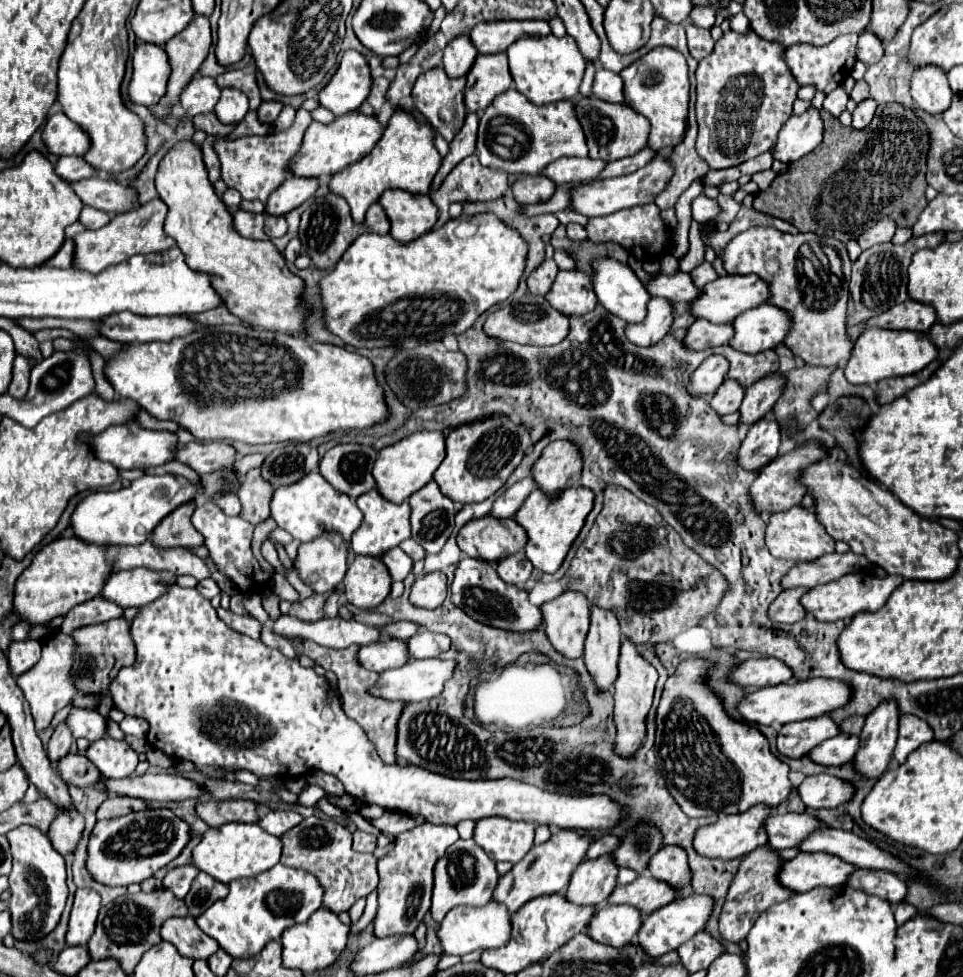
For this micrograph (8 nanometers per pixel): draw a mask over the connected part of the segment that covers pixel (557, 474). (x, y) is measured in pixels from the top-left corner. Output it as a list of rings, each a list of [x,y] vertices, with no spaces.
[[[556,440],[548,444],[532,468],[532,476],[540,490],[554,496],[570,486],[580,484],[582,456],[580,446],[570,440]]]

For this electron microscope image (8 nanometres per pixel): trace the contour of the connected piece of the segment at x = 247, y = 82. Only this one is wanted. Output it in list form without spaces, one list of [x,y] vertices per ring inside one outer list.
[[[244,68],[244,70],[230,70],[224,72],[216,78],[216,84],[220,90],[224,88],[236,88],[240,92],[244,92],[250,100],[250,110],[258,110],[260,106],[260,90],[256,84],[256,74],[252,68]]]

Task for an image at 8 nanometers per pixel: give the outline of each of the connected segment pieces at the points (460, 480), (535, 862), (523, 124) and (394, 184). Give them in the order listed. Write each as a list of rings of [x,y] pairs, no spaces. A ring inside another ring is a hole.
[[[486,418],[458,426],[446,438],[446,458],[434,472],[434,480],[454,502],[482,502],[506,484],[530,446],[530,430],[522,424],[514,424],[510,418]],[[498,474],[504,474],[504,482]]]
[[[558,830],[556,834],[552,834],[552,838],[548,842],[544,842],[540,846],[532,846],[528,856],[524,856],[524,860],[520,860],[520,864],[514,864],[512,870],[498,880],[492,900],[498,904],[504,904],[508,908],[508,912],[514,914],[532,898],[538,898],[544,894],[562,894],[564,888],[568,886],[572,872],[586,856],[590,842],[592,842],[592,838],[588,838],[588,836],[578,836],[576,832],[570,832],[570,830]]]
[[[514,88],[496,96],[496,100],[492,100],[492,104],[482,112],[476,150],[480,164],[504,170],[508,174],[540,174],[542,168],[552,160],[564,156],[588,156],[584,132],[572,100],[536,106]]]
[[[396,108],[372,152],[368,152],[364,160],[352,164],[352,168],[344,168],[344,172],[332,176],[330,190],[338,196],[344,196],[344,200],[352,208],[352,218],[356,222],[362,222],[366,210],[374,202],[378,202],[380,194],[388,188],[402,188],[412,194],[428,194],[432,178],[436,176],[440,164],[442,156],[434,146],[434,130],[430,128],[430,124],[422,124],[414,118],[414,114]]]

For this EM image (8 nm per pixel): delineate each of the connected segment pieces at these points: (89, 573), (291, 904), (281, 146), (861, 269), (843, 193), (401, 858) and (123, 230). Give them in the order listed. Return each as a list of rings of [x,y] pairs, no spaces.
[[[76,536],[56,538],[54,542],[46,544],[40,552],[36,552],[32,564],[16,582],[14,604],[20,618],[28,620],[30,624],[50,622],[56,616],[66,616],[76,604],[96,598],[112,572],[112,560],[106,558],[106,550],[108,546],[88,544]]]
[[[276,864],[272,870],[260,876],[234,880],[230,884],[230,894],[200,914],[196,924],[204,934],[212,936],[232,958],[248,958],[260,952],[270,940],[278,940],[286,928],[306,922],[310,914],[320,906],[322,886],[316,876],[298,868]]]
[[[300,108],[296,112],[294,124],[278,134],[268,134],[268,136],[246,136],[234,142],[218,138],[216,142],[216,152],[222,162],[222,180],[226,182],[228,188],[234,188],[242,194],[244,200],[260,200],[266,202],[268,196],[284,182],[284,178],[290,174],[288,172],[288,160],[296,154],[296,148],[300,148],[300,140],[312,122],[312,116],[308,110]]]
[[[928,234],[920,238],[910,238],[906,244],[896,246],[892,242],[878,244],[876,248],[870,248],[868,252],[862,252],[860,258],[852,266],[852,280],[850,280],[850,298],[848,298],[848,326],[866,322],[872,316],[878,316],[886,312],[888,308],[904,302],[908,298],[906,284],[908,284],[908,264],[916,250],[922,248],[936,248],[940,242],[944,242],[944,234]]]
[[[880,106],[872,124],[860,132],[854,128],[842,128],[842,124],[832,118],[826,110],[820,112],[824,122],[824,138],[808,156],[788,166],[788,174],[776,176],[768,190],[760,190],[754,196],[754,208],[758,212],[784,218],[798,226],[798,232],[814,232],[818,236],[836,238],[840,242],[856,240],[862,232],[872,228],[882,218],[892,218],[896,228],[912,228],[920,212],[926,208],[926,152],[928,136],[924,136],[924,124],[900,106]]]
[[[424,822],[412,830],[400,832],[394,840],[392,850],[378,860],[378,912],[374,918],[374,936],[386,938],[396,934],[414,934],[418,924],[430,910],[432,896],[432,870],[434,864],[444,856],[446,848],[458,840],[454,826],[436,826]]]
[[[156,198],[148,204],[140,206],[138,210],[130,210],[124,214],[116,214],[104,228],[86,230],[72,238],[74,242],[74,260],[72,268],[76,270],[90,270],[92,274],[102,272],[104,268],[124,262],[134,254],[150,254],[168,250],[174,246],[174,240],[164,232],[164,218],[166,218],[166,204]]]

